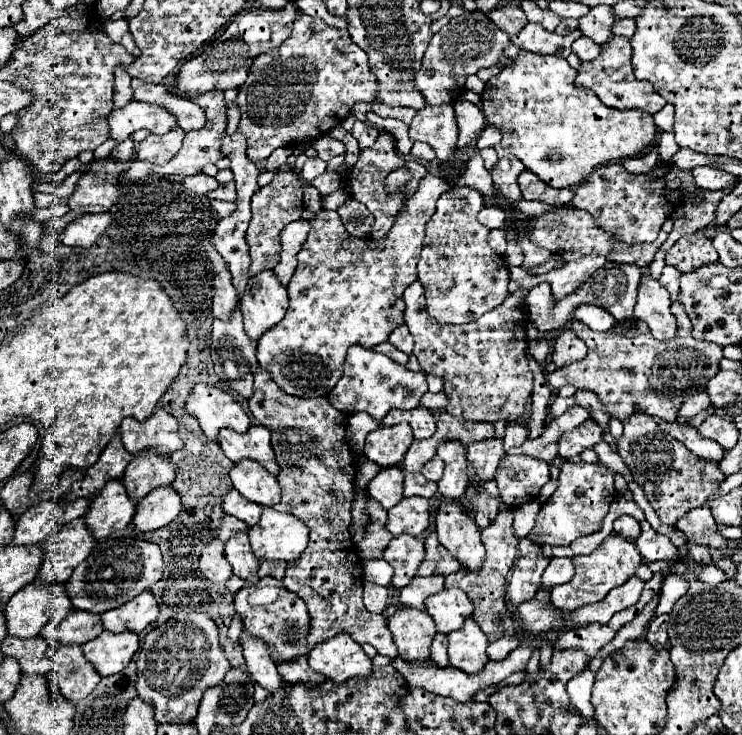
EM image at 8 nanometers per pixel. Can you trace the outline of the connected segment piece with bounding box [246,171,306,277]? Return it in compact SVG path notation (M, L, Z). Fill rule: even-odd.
M294 171L288 173L276 173L276 177L264 185L252 199L252 219L246 231L246 241L250 247L250 277L256 277L262 271L272 269L280 259L280 231L284 225L300 219L300 213L304 211L302 193L304 193L306 181L296 177Z

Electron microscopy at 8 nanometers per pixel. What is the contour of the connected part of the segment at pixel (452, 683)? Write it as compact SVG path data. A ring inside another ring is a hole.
M520 645L520 647L516 647L506 659L502 659L502 661L490 661L490 663L486 665L486 669L484 669L482 673L478 673L478 675L466 675L466 673L462 673L462 671L458 671L456 667L450 667L450 665L448 665L448 667L438 667L438 665L434 665L434 663L408 663L408 661L404 661L404 659L400 659L400 657L396 657L396 659L392 661L392 665L396 667L398 673L404 675L404 679L408 681L410 687L422 687L422 689L428 689L428 691L432 691L432 693L440 693L440 695L452 697L452 699L456 699L456 701L470 701L470 699L474 699L474 695L476 695L478 691L490 687L492 683L496 685L496 683L504 681L510 673L514 673L514 671L524 671L524 669L526 669L526 663L530 661L530 657L532 657L532 653L534 653L534 649L536 649L534 645Z

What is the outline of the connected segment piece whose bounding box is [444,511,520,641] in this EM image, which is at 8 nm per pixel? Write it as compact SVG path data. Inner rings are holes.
M502 511L498 513L498 517L494 519L494 523L482 531L482 541L486 547L486 559L480 571L470 573L466 567L460 567L460 571L452 573L446 577L444 587L458 587L462 589L470 601L474 603L474 621L480 627L486 637L490 641L496 641L504 635L512 635L516 631L514 625L514 609L506 603L506 577L510 575L512 567L514 567L514 559L516 559L516 547L520 537L514 535L514 527L512 527L512 511Z

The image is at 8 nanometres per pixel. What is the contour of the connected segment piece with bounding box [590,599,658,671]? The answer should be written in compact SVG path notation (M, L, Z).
M652 599L646 607L644 607L644 611L634 619L634 621L630 621L628 625L624 625L618 633L616 633L616 637L610 641L606 646L604 646L590 661L590 669L592 671L598 671L598 667L602 665L602 661L606 659L606 657L612 655L614 651L618 651L628 639L640 639L640 637L644 637L644 633L646 633L646 625L650 623L650 619L654 617L654 609L656 609L656 605L658 605L658 599Z

